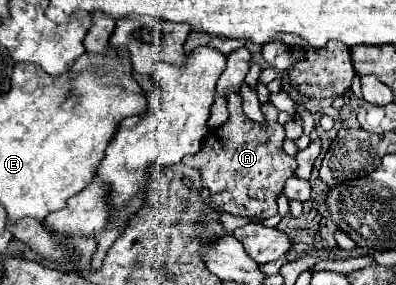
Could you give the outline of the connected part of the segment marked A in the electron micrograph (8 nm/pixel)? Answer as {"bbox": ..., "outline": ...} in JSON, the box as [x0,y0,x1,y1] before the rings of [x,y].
{"bbox":[183,93,295,217],"outline":[[[231,93],[227,97],[229,119],[219,129],[211,129],[199,153],[185,157],[183,163],[201,171],[203,187],[211,191],[215,203],[231,215],[241,217],[273,217],[277,213],[277,197],[285,181],[295,171],[295,161],[283,153],[285,129],[277,123],[277,109],[271,103],[261,105],[265,125],[247,119],[241,109],[241,97]]]}

